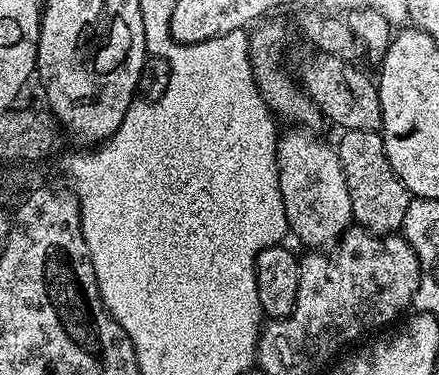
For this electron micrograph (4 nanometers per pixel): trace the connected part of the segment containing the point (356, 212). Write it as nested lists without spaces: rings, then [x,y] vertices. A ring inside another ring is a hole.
[[[349,130],[338,134],[337,150],[341,171],[345,175],[345,187],[349,187],[349,203],[354,224],[371,233],[395,235],[403,228],[405,211],[413,200],[401,183],[385,155],[382,132]]]

